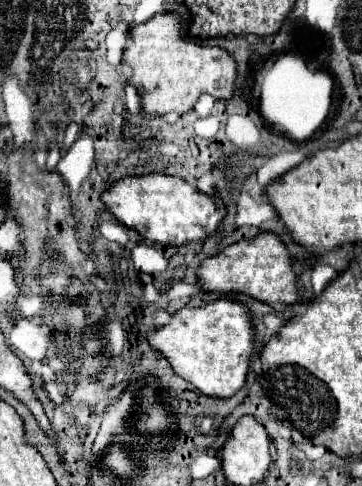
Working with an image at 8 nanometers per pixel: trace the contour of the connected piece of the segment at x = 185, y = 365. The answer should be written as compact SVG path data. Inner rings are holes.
M216 300L202 308L178 310L166 326L148 334L148 342L168 358L178 376L192 382L202 394L228 398L246 384L254 348L254 320L246 304Z

